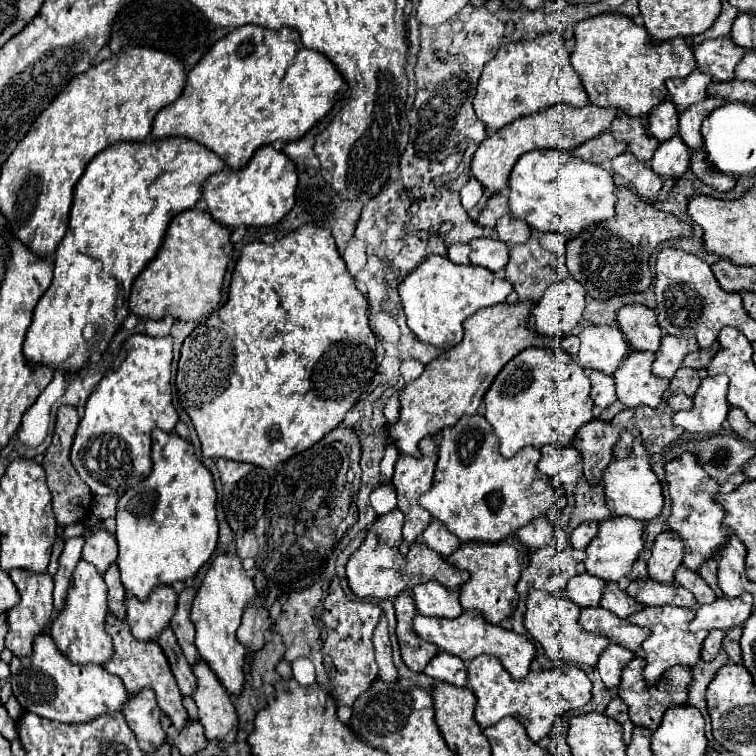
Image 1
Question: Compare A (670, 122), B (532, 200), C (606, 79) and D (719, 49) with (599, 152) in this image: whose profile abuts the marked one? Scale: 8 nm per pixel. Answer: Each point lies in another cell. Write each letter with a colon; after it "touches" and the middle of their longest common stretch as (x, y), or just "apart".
A: apart
B: touches (585, 160)
C: apart
D: apart

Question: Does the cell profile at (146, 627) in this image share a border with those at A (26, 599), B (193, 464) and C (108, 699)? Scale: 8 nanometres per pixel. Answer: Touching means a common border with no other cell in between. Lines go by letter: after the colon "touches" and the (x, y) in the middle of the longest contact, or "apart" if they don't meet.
A: apart
B: touches (149, 593)
C: apart

